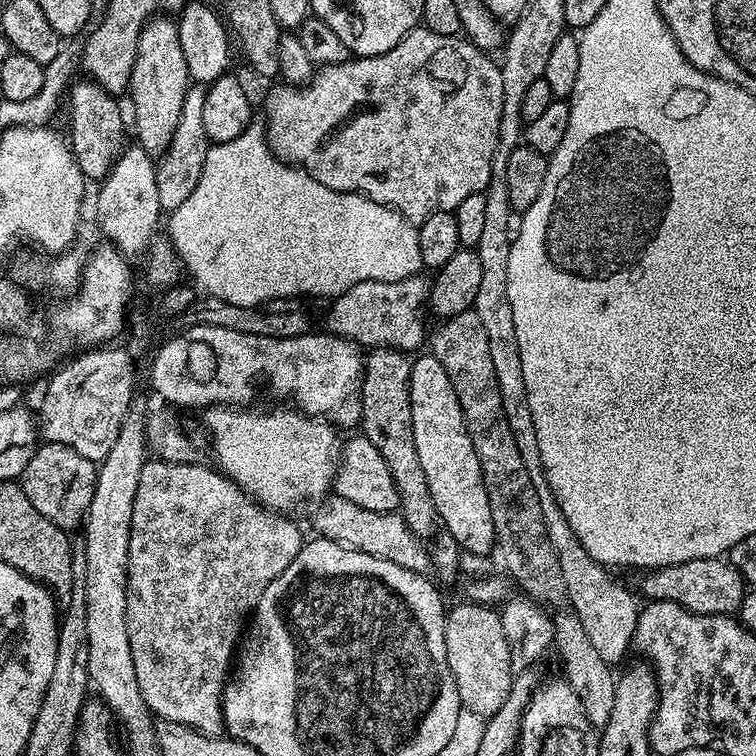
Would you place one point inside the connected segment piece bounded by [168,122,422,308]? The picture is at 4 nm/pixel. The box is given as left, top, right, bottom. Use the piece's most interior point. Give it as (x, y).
(256, 229)

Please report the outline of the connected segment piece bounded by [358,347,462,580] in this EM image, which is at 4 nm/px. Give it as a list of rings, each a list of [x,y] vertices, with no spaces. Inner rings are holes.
[[[373,347],[364,360],[364,373],[361,378],[361,418],[359,431],[370,442],[374,442],[378,454],[390,466],[390,478],[398,486],[400,499],[399,513],[406,526],[424,543],[432,568],[444,580],[452,580],[460,568],[462,549],[446,530],[434,498],[430,498],[430,486],[426,486],[426,470],[418,458],[418,446],[414,446],[414,426],[410,406],[410,374],[412,360],[409,353],[391,347]]]

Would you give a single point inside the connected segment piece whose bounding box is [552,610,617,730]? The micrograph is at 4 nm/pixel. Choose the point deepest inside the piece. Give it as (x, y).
(589, 677)

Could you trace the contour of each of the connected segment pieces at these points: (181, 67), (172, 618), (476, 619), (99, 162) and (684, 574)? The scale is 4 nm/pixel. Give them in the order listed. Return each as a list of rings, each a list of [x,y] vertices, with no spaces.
[[[161,14],[149,20],[140,31],[138,54],[128,83],[132,112],[136,115],[135,139],[153,158],[161,156],[170,146],[178,118],[182,118],[182,106],[189,87],[190,77],[186,70],[186,57],[182,54],[182,42],[178,38],[178,23]]]
[[[159,458],[149,459],[142,466],[142,476],[138,478],[138,492],[134,494],[132,529],[128,547],[126,626],[130,634],[130,655],[134,657],[134,674],[138,674],[138,690],[142,690],[142,698],[153,717],[185,724],[207,736],[218,736],[225,731],[224,686],[234,664],[234,653],[237,651],[242,629],[249,617],[255,613],[256,603],[262,598],[266,586],[270,586],[270,582],[274,582],[274,578],[278,578],[278,574],[282,574],[282,570],[286,570],[286,566],[290,566],[290,562],[298,558],[300,549],[306,543],[306,536],[300,533],[299,526],[292,521],[292,518],[257,504],[233,480],[228,479],[215,467],[212,468],[207,468],[203,462],[171,464]]]
[[[463,602],[456,609],[447,613],[444,621],[444,641],[446,642],[446,662],[450,666],[450,674],[454,678],[454,686],[458,686],[458,698],[461,709],[473,711],[474,714],[487,718],[502,710],[502,702],[512,689],[514,669],[510,646],[506,642],[506,633],[502,630],[499,611],[495,607]]]
[[[83,78],[72,88],[72,109],[68,112],[68,128],[72,131],[70,135],[70,147],[72,156],[78,162],[82,170],[85,181],[103,182],[110,174],[114,162],[124,151],[126,141],[124,141],[124,116],[120,113],[120,108],[116,105],[117,97],[113,93],[107,92],[103,86],[97,84],[91,78]]]
[[[718,556],[698,558],[681,564],[665,564],[663,568],[645,571],[643,576],[644,581],[641,582],[640,588],[648,595],[649,601],[678,602],[678,606],[694,614],[727,616],[739,613],[746,591],[746,582],[740,571],[728,563],[727,559]]]

